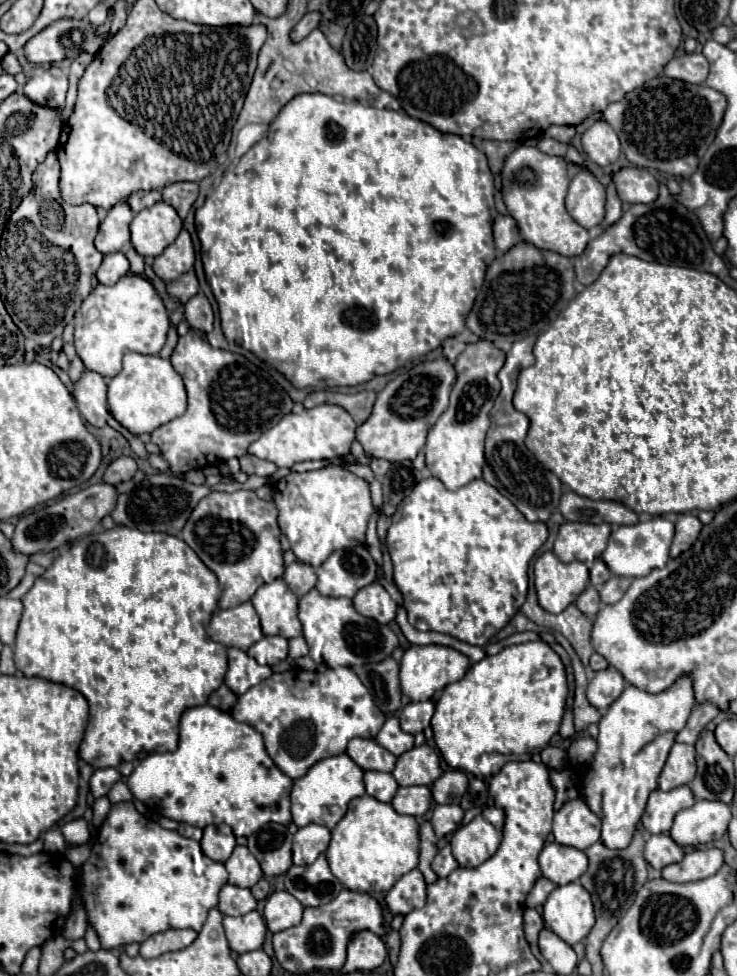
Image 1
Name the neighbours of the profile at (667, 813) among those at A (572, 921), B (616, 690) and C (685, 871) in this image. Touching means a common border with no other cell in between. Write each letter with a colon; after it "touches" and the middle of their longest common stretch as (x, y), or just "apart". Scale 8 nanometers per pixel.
A: apart
B: apart
C: apart

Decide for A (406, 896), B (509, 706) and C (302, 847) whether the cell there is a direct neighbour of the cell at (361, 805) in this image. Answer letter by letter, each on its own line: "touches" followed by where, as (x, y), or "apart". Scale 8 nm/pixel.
A: touches (401, 876)
B: apart
C: touches (329, 841)

